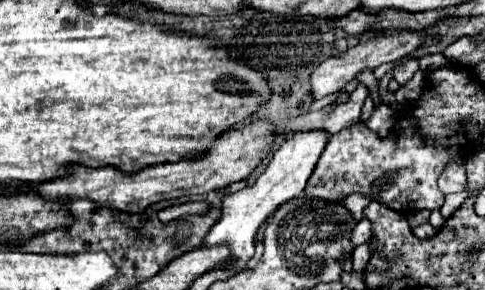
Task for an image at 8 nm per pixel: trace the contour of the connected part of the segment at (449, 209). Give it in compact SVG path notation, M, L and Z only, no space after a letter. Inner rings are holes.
M464 190L464 192L458 192L458 194L448 194L444 206L440 208L442 216L444 216L444 218L450 218L450 214L454 214L454 210L456 210L464 200L466 200L464 196L466 196L466 190Z

